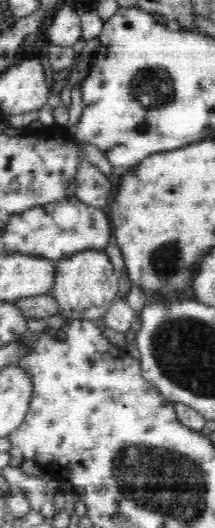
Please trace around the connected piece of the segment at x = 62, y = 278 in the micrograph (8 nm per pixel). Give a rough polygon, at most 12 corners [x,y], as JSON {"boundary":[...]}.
{"boundary":[[105,250],[54,263],[67,322],[104,319],[119,290]]}

